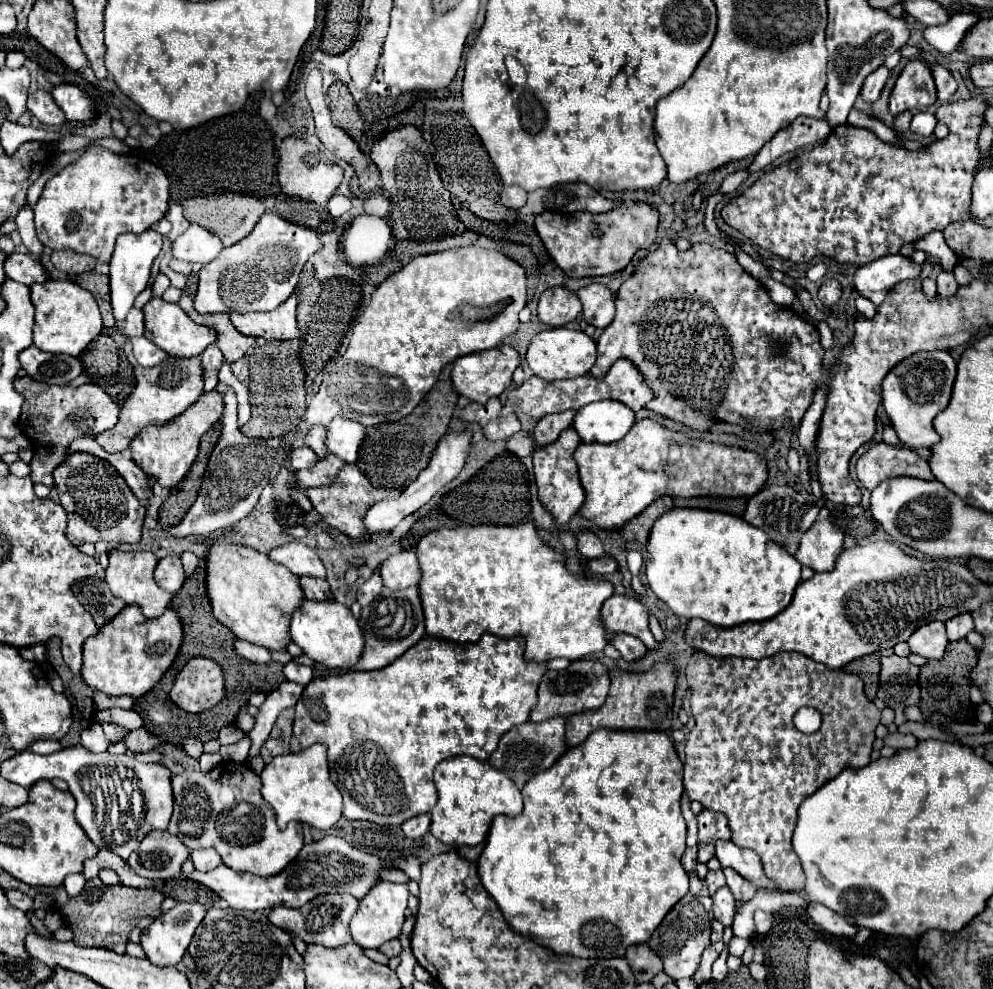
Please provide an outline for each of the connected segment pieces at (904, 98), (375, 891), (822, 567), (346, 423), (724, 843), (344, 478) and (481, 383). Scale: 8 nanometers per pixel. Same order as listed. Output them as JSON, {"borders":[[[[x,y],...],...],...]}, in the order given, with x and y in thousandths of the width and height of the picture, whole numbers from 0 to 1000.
{"borders":[[[[925,59],[915,61],[897,93],[895,113],[903,117],[911,111],[934,111],[942,103],[944,93],[938,67]]],[[[380,892],[374,902],[370,902],[364,908],[362,920],[353,928],[353,946],[355,950],[366,959],[382,959],[390,950],[402,948],[404,936],[408,930],[408,918],[410,918],[410,896],[408,894],[396,894],[396,892]]],[[[829,512],[823,528],[809,540],[809,548],[801,564],[821,578],[837,578],[849,558],[849,538],[837,530],[835,516]]],[[[339,421],[329,431],[327,451],[333,459],[341,461],[345,467],[358,467],[366,441],[368,441],[366,429]]],[[[724,849],[720,855],[720,866],[724,868],[728,878],[742,880],[748,888],[760,892],[762,898],[780,898],[778,892],[772,892],[772,886],[768,884],[768,874],[758,859],[740,855],[736,849]]],[[[347,469],[339,483],[333,489],[325,489],[325,491],[317,491],[317,493],[309,493],[309,504],[313,506],[315,514],[327,524],[327,528],[343,538],[347,538],[353,544],[362,544],[362,542],[370,542],[370,538],[366,536],[366,520],[382,506],[388,504],[402,504],[404,495],[392,495],[392,493],[378,493],[370,489],[368,479],[358,471],[358,469]]],[[[507,348],[496,354],[478,356],[478,358],[460,362],[456,366],[454,386],[456,386],[456,392],[462,400],[468,400],[480,408],[488,408],[492,402],[503,400],[505,396],[509,396],[515,390],[515,380],[521,370],[523,370],[523,358],[515,350]]]]}

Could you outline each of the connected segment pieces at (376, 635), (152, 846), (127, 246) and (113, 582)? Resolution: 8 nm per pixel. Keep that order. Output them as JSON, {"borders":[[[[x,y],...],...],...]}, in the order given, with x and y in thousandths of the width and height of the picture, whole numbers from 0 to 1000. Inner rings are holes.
{"borders":[[[[420,593],[406,595],[406,597],[392,597],[386,595],[378,609],[366,615],[362,625],[364,639],[368,643],[368,655],[362,669],[353,677],[382,677],[394,671],[402,661],[412,657],[428,643],[428,629],[426,629],[426,615],[422,609]]],[[[152,841],[142,851],[142,857],[130,866],[130,876],[144,888],[168,890],[182,882],[184,872],[190,868],[188,855],[168,841]]],[[[146,233],[142,237],[122,237],[116,247],[116,255],[110,265],[110,281],[112,281],[112,307],[114,307],[114,320],[118,326],[124,326],[128,315],[132,313],[136,301],[148,291],[150,275],[154,263],[162,255],[162,237],[156,233]]],[[[114,556],[110,560],[110,574],[106,588],[110,590],[112,599],[120,605],[124,605],[126,611],[138,611],[148,625],[158,625],[166,619],[166,615],[172,609],[172,601],[162,597],[154,586],[154,576],[158,572],[158,562],[154,558],[122,558]]]]}

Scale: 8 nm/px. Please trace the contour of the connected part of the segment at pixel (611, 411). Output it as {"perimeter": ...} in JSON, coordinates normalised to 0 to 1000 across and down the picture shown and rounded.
{"perimeter":[[[603,404],[595,411],[587,411],[579,419],[577,433],[587,447],[621,447],[625,445],[637,431],[639,419],[635,413],[615,406]]]}

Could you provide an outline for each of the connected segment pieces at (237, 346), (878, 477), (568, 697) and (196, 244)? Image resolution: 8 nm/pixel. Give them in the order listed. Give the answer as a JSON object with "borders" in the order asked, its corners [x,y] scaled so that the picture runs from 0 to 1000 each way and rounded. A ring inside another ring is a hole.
{"borders":[[[[188,297],[180,303],[180,309],[196,326],[202,326],[206,330],[217,332],[217,336],[219,336],[219,350],[225,356],[229,366],[241,364],[257,348],[257,342],[249,342],[249,340],[241,338],[241,334],[237,334],[237,330],[231,324],[231,317],[225,317],[225,315],[221,315],[221,317],[198,317],[198,313],[194,311],[194,301],[188,299]]],[[[885,447],[879,449],[863,465],[863,483],[869,487],[873,495],[879,495],[889,485],[903,483],[903,481],[940,485],[936,467],[925,463],[915,453],[905,453],[905,451],[895,451],[891,447]]],[[[579,667],[575,669],[577,673],[577,694],[575,694],[575,677],[551,677],[543,690],[543,710],[535,718],[535,730],[547,730],[553,726],[573,726],[577,722],[589,720],[589,718],[601,718],[607,714],[613,698],[613,679],[607,669],[603,667]]],[[[192,226],[188,235],[184,235],[174,245],[172,255],[176,263],[184,263],[192,267],[198,267],[198,265],[208,267],[221,259],[223,251],[225,247],[221,245],[221,241],[217,241],[217,237],[212,237],[210,233],[204,233],[204,229]]]]}

